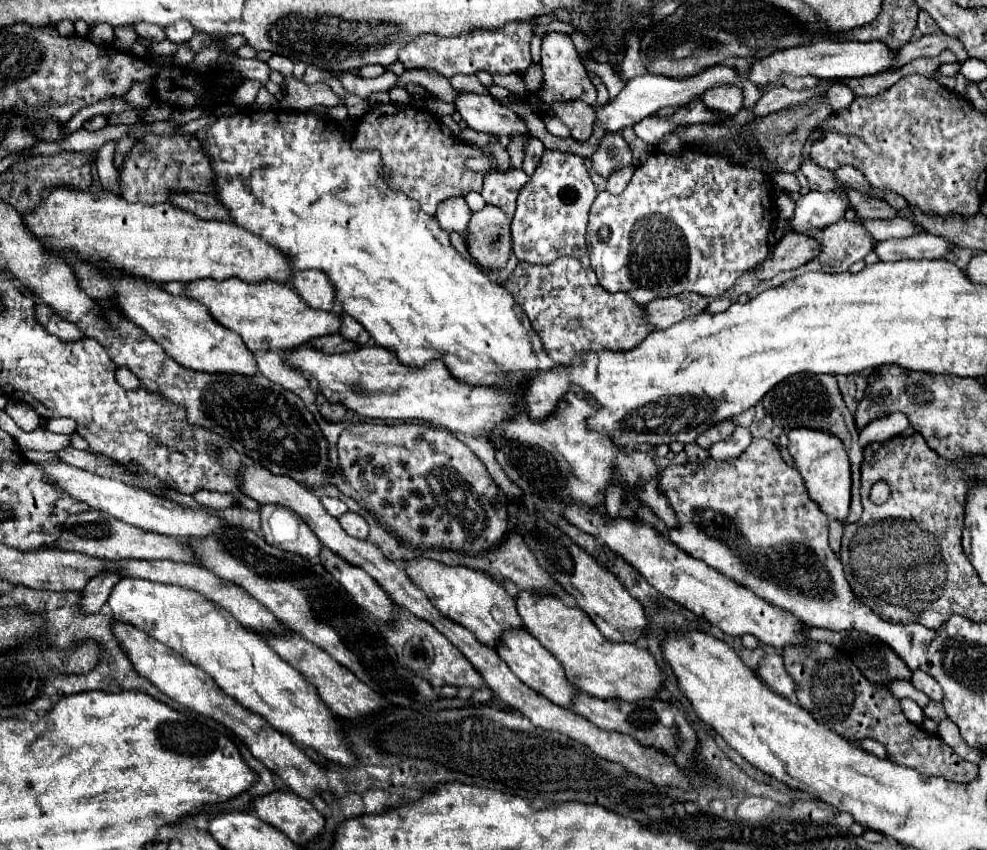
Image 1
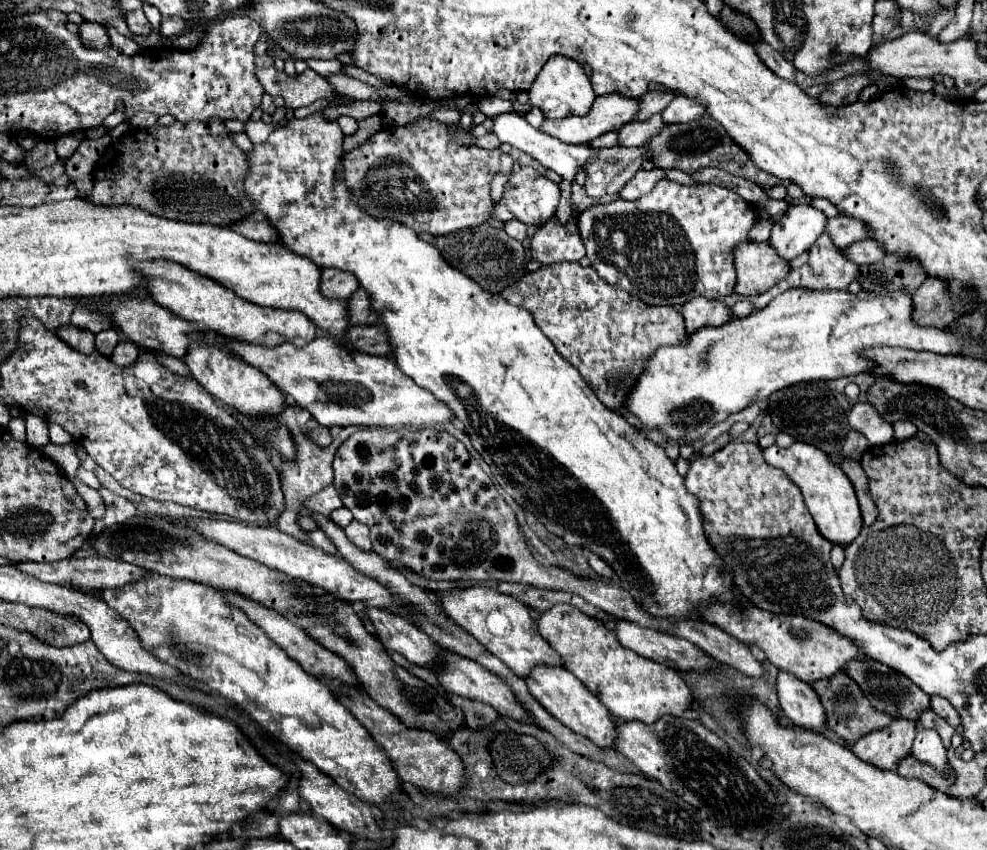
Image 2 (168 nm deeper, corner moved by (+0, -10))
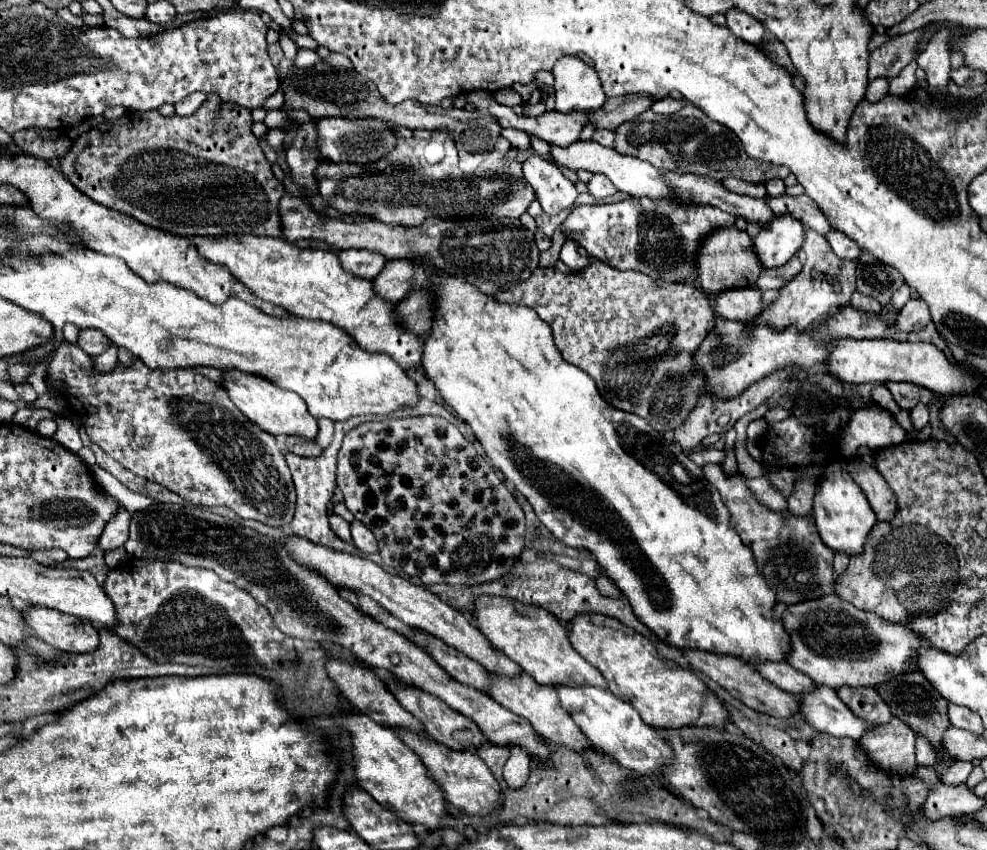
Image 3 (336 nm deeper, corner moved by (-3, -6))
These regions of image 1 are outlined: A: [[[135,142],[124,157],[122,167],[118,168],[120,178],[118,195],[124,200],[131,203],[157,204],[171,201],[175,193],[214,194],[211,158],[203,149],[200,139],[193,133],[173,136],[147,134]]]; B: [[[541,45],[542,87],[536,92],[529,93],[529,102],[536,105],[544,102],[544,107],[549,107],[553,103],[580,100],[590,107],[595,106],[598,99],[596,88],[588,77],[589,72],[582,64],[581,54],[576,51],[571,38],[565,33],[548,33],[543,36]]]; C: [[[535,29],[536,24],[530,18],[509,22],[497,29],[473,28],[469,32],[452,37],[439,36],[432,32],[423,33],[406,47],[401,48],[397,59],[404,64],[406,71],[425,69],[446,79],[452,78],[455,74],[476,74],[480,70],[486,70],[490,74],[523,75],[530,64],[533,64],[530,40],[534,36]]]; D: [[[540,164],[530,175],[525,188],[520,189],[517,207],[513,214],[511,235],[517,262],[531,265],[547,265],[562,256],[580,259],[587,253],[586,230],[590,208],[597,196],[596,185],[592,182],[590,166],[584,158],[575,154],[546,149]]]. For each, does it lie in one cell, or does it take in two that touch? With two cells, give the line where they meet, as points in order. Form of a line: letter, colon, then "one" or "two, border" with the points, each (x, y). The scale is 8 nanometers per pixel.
A: one
B: one
C: one
D: one

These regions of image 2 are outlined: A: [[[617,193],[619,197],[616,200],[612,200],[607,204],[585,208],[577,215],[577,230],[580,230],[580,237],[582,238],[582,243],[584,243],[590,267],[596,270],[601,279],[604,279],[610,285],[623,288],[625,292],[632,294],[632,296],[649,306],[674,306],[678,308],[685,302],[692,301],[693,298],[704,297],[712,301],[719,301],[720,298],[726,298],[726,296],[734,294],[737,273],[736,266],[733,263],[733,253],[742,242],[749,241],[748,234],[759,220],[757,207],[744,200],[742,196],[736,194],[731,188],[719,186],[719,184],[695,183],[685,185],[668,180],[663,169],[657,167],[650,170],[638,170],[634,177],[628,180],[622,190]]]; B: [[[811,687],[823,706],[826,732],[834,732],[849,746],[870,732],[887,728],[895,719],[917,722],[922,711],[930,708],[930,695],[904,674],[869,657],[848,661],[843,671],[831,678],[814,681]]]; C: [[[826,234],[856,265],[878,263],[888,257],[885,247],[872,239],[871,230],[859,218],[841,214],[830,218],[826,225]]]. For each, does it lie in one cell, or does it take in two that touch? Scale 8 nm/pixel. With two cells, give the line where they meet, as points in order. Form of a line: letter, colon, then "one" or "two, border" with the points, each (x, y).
A: two, border (666, 179), (663, 178), (649, 192), (636, 199), (626, 200), (619, 198)
B: two, border (843, 671), (855, 682), (874, 707), (888, 713), (894, 719)
C: two, border (872, 239), (856, 241), (843, 249)

